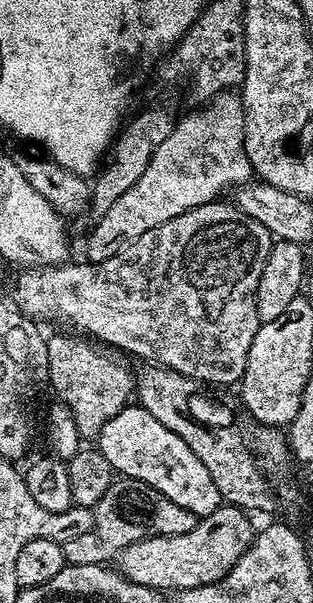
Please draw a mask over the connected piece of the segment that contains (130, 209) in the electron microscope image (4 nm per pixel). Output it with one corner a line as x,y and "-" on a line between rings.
225,91
216,94
207,102
208,109
196,109
177,120
174,131
166,135
162,143
154,151
154,159
142,171
142,179
125,191
117,201
110,206
110,211
99,214
95,218
96,226
88,237
88,257
92,263
99,263
118,255
130,243
142,239
146,231
157,229
162,223
190,211
194,207
202,207
206,203
217,200
222,193
235,190
237,187
247,185
253,180
254,172
244,150
244,109
241,98
235,92

